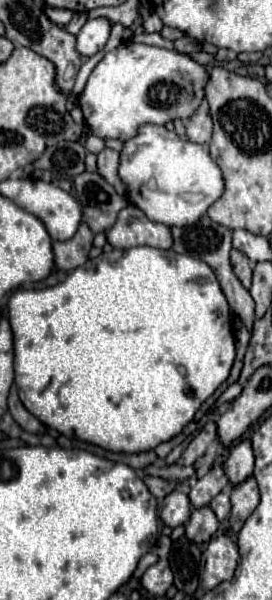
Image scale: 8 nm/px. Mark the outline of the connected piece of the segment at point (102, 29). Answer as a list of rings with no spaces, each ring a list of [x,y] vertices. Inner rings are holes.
[[[104,18],[88,20],[76,36],[78,52],[82,56],[94,56],[96,52],[104,50],[106,42],[108,42],[108,36],[110,36],[110,30],[112,30],[110,20],[104,20]]]

